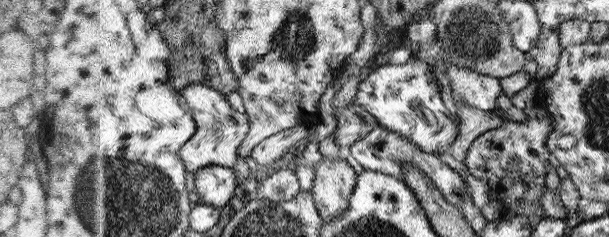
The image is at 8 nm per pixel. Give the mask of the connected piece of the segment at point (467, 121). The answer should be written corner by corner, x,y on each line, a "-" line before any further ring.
459,106
459,134
448,147
448,153
459,162
465,163
465,158
477,138
489,130
497,129
504,121
495,111
479,110
473,106

